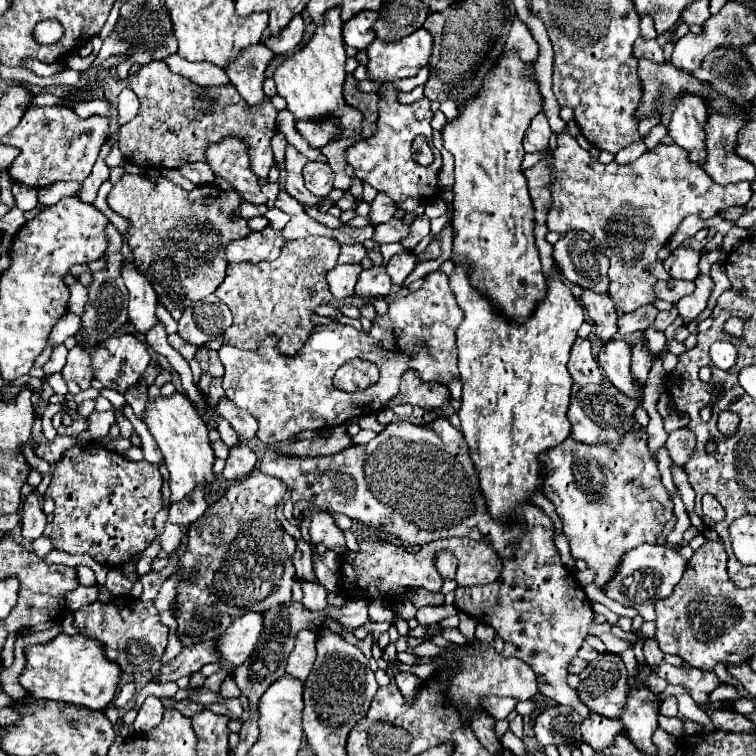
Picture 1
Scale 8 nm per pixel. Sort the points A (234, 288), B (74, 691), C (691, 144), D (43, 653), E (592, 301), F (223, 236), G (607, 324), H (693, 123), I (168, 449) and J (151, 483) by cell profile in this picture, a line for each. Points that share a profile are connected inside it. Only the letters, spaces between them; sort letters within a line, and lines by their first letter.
A
B D
C H
E G
F
I
J

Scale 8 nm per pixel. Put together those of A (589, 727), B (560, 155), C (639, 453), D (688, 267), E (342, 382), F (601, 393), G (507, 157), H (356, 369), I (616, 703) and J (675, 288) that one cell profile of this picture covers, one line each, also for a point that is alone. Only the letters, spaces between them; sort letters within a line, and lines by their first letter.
A
B
C
D
E H
F
G
I
J

